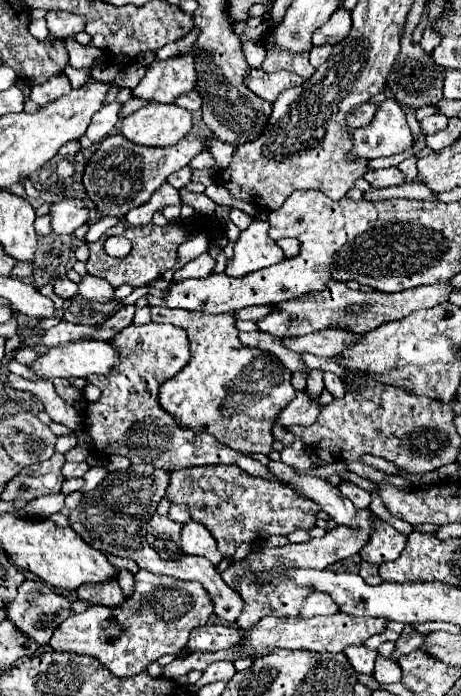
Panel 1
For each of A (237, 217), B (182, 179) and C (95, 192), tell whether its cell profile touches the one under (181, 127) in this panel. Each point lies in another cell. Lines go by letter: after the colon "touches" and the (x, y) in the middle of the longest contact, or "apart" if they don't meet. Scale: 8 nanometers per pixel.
A: apart
B: apart
C: touches (148, 145)

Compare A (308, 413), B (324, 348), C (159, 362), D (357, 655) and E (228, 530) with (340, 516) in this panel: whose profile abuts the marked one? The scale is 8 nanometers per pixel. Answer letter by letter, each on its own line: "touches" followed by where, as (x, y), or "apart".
A: apart
B: apart
C: touches (268, 471)
D: apart
E: touches (298, 493)

